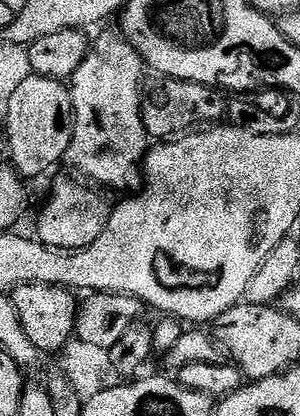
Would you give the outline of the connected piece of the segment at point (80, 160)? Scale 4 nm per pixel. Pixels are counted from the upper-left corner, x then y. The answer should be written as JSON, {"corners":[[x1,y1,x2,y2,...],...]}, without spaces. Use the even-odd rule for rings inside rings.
{"corners":[[120,33,101,34,90,45,89,54,79,64,71,79,71,93,73,96,73,135,69,150,64,161,70,162,81,174,86,174,98,187,121,186,133,174,133,169,144,163,147,151,151,146,151,139,145,133,141,108,143,105,143,89,147,67,135,52,132,44]]}

